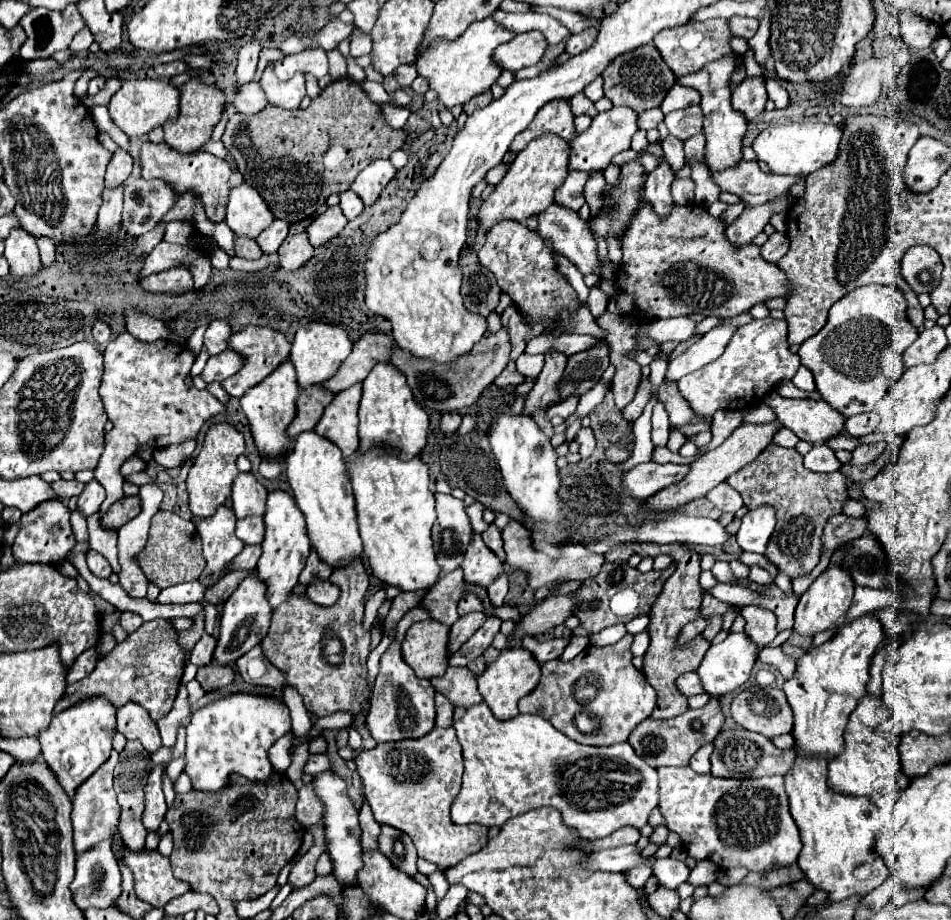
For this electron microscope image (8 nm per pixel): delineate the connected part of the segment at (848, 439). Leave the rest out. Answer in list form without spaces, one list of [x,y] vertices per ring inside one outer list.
[[[837,435],[837,437],[833,437],[833,439],[829,439],[829,441],[825,441],[825,445],[829,445],[833,451],[837,451],[837,449],[847,449],[847,451],[853,451],[857,445],[859,445],[859,441],[857,439],[853,439],[851,435]]]

